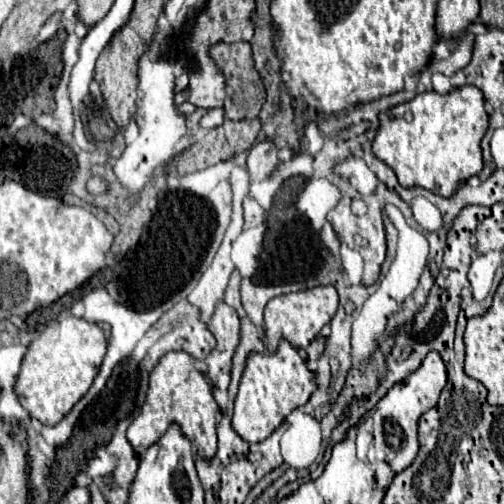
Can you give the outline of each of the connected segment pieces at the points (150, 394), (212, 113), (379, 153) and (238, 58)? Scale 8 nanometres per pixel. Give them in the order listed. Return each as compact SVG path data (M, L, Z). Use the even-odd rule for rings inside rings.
M169 352L149 374L149 388L145 392L145 404L137 418L127 428L127 440L135 450L145 450L163 436L171 422L177 422L183 434L195 444L195 450L203 458L211 458L217 450L217 402L213 398L213 388L207 384L205 374L191 364L187 352Z
M213 108L209 110L201 120L199 120L199 126L201 128L217 128L223 124L223 110L221 108Z
M475 86L453 88L449 94L439 94L435 90L417 94L413 100L387 108L379 114L379 130L373 140L373 154L385 162L399 178L401 186L421 186L439 196L451 196L459 182L475 176L483 168L481 158L481 138L487 132L489 114L483 106L483 94Z
M215 44L209 48L209 56L215 60L219 72L225 76L225 90L227 90L227 100L225 100L225 118L229 120L253 120L259 116L259 110L265 100L265 88L261 84L261 78L255 70L253 64L253 54L251 54L251 44Z

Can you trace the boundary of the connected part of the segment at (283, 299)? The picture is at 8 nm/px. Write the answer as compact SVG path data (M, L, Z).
M317 286L309 290L299 290L291 294L283 294L277 298L271 298L265 308L265 348L267 352L277 350L277 342L281 338L289 340L293 348L307 348L309 342L319 334L319 330L331 322L339 306L337 290L333 286Z

